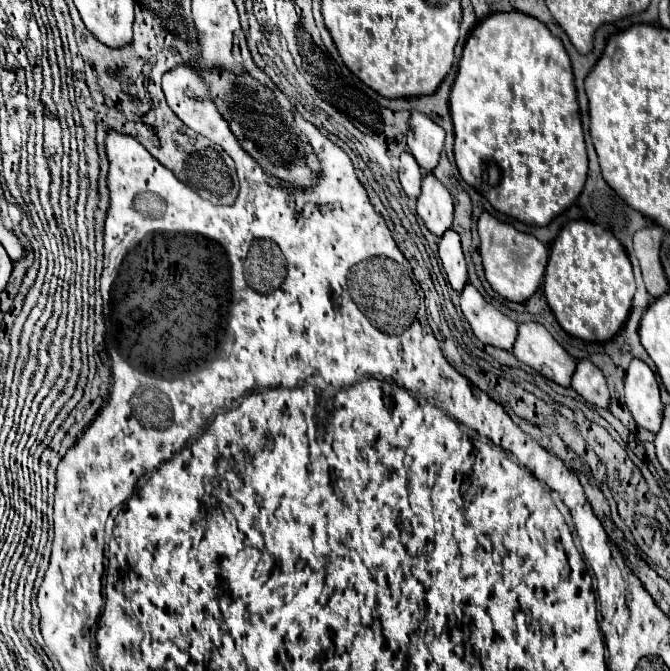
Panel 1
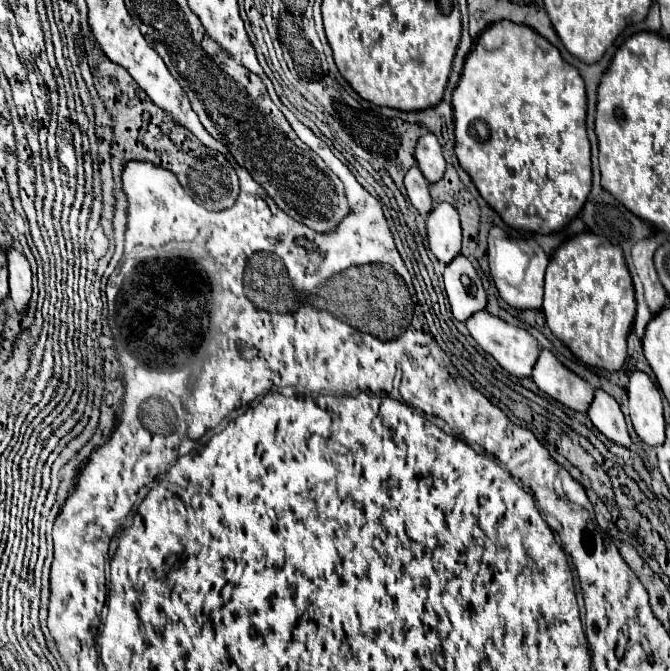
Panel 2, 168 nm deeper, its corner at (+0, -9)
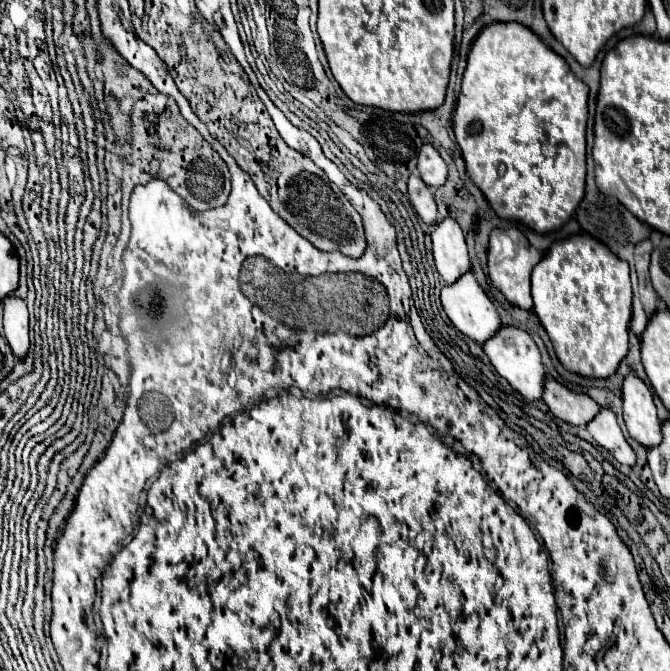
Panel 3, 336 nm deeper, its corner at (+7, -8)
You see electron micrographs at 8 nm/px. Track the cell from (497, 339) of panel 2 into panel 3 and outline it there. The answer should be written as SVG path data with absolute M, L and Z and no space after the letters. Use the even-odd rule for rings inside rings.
M502 326L492 338L484 342L482 348L484 348L484 354L490 358L490 362L494 364L494 368L498 370L498 374L506 378L516 392L520 392L528 400L542 398L542 380L546 370L540 360L540 350L528 332L514 326Z

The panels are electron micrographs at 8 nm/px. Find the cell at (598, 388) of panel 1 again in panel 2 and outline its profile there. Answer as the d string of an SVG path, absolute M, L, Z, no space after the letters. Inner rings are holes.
M597 389L595 391L595 399L587 411L587 417L591 419L593 427L597 431L601 431L609 441L623 445L627 449L631 449L631 437L627 433L627 425L625 425L625 417L619 409L619 403L607 395L605 391Z

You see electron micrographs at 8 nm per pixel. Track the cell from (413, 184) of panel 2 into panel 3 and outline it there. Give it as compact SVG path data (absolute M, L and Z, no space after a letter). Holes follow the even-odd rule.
M412 174L408 178L408 198L410 198L414 210L418 212L418 216L426 224L434 224L438 220L438 210L436 210L432 188L426 186L416 174Z

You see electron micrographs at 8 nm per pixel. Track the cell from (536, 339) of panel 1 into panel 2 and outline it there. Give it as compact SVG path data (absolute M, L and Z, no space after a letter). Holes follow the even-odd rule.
M547 349L541 351L539 361L533 367L533 381L551 399L579 413L587 413L587 407L595 393L595 389L587 381L563 367L559 359Z

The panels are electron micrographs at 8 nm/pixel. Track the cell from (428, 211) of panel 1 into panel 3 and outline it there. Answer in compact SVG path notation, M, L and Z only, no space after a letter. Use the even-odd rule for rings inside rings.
M450 216L438 220L434 224L430 238L432 238L432 254L436 270L440 272L446 284L456 282L460 274L472 268L464 242L464 232L456 220L452 220Z

